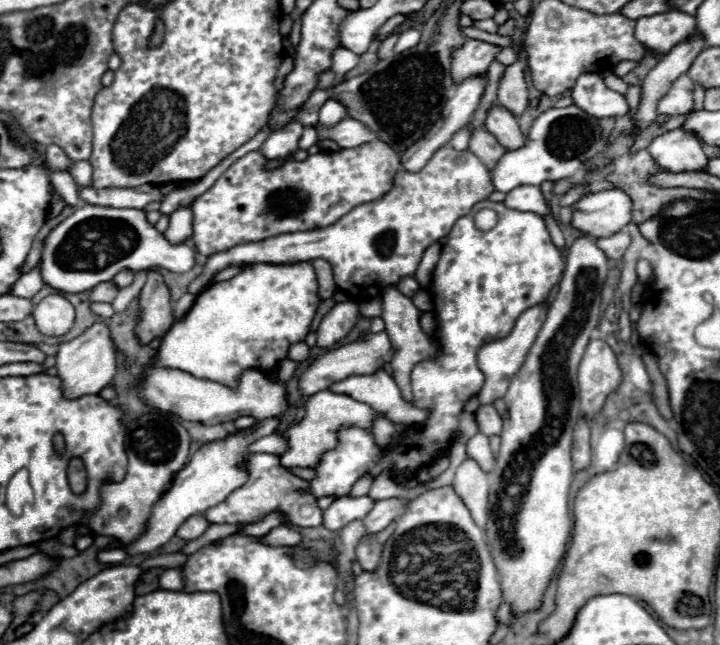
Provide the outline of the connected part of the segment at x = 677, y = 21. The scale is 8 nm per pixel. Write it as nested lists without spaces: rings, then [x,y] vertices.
[[[670,10],[656,16],[636,20],[636,38],[654,54],[668,54],[680,40],[694,32],[694,16]]]

